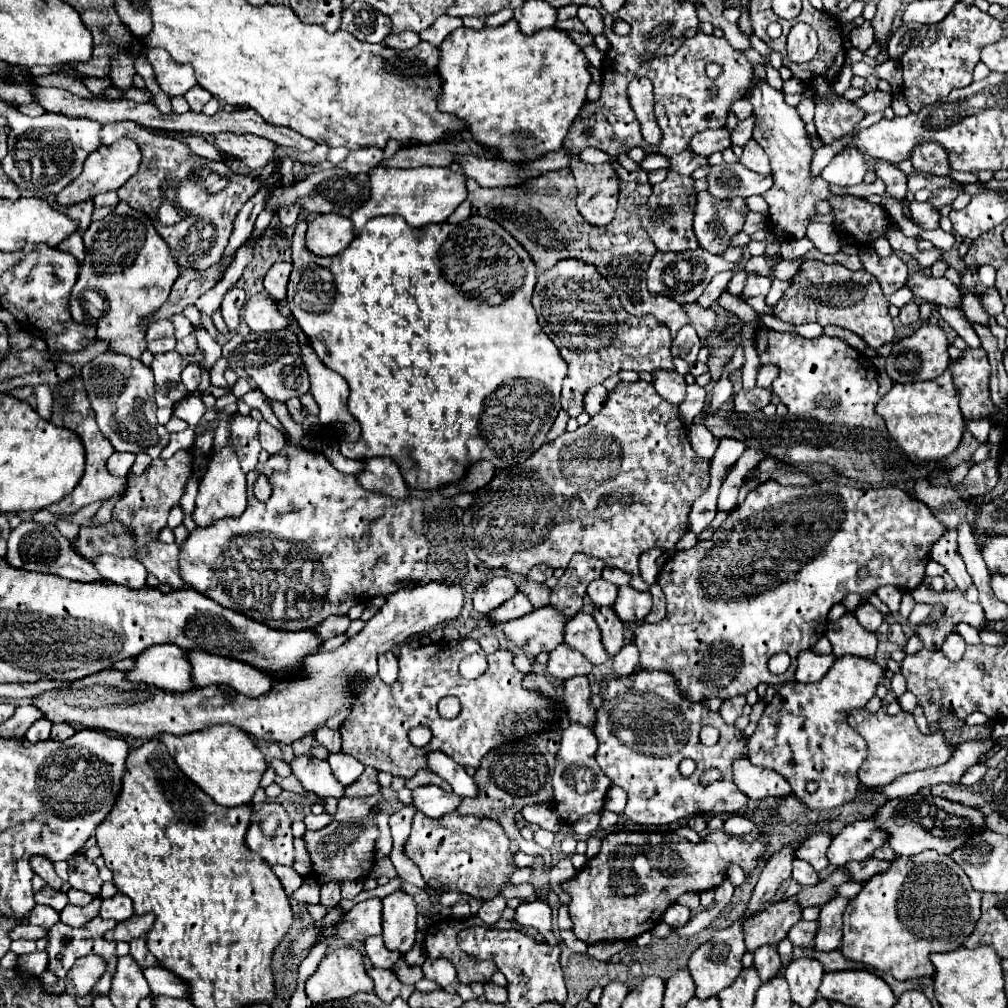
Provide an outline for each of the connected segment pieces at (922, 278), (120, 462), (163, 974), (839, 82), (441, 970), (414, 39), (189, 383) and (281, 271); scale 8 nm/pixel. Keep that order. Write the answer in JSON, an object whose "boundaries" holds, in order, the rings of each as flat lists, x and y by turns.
{"boundaries":[[[917,270,907,276,905,286,913,292,913,296,925,300,943,304,947,308,959,306,959,290,955,284,951,284,947,278,933,278,925,270]],[[113,452,107,460,107,470,113,474,113,476,127,476,131,466,135,462,135,454,129,454,129,452]],[[151,966,151,968,145,968,143,974,155,996,187,998,189,986,185,986,185,982,181,982,181,978,177,978,177,974,173,974,171,970,165,970,161,966]],[[847,63,844,64,841,72,839,72,839,76,835,79,835,84,833,84,833,88,835,88,837,94,842,95,850,88,852,76,853,72,851,66]],[[427,958,425,962,423,962,423,972,425,972,425,976,429,978,429,980,433,980,433,982,437,982,441,988,447,988,457,976,455,976,455,970,453,970,453,964,451,962,445,962,445,958,437,958,437,960,433,960,433,958]],[[403,32,403,34,397,34,395,38,387,38,385,42,387,42,387,44,393,42,393,44,389,44,389,46,395,46,397,50,411,50,411,48,415,48,421,40,419,40,419,34]],[[189,364,189,366,183,370,181,380,183,380,183,384,185,384,185,388,187,388,189,392,197,390,197,386,199,386,199,382,201,382,201,368,199,368,197,364,193,364,193,366]],[[277,262,265,274,265,290,277,302,285,300,285,286,287,286,287,280,289,280,289,272,291,272,289,262]]]}

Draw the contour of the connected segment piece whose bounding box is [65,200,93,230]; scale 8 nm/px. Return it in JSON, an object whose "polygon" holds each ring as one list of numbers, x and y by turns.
{"polygon":[[93,200,91,202,79,202,79,204,73,204,65,210,65,214,69,218,75,218,79,220,81,224,81,230,85,230,89,224,91,224,91,212,93,212]]}

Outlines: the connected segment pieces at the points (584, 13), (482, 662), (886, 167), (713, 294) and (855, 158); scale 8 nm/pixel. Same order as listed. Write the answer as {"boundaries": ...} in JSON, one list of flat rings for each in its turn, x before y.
{"boundaries":[[[581,6,579,12,577,12,577,16,579,16,579,20,587,26,587,30,589,30,593,36,597,36,597,34,603,32,603,16,601,16,601,12,599,12,597,8]],[[471,654,466,656,459,665,460,674,466,679,475,679,481,676,488,668,488,663,483,655]],[[877,162,875,164,875,174,879,180,885,182,887,194,893,196,895,200,903,200,907,194,907,176,893,164,889,162]],[[721,272,721,274,715,274,713,276,713,280,709,282,709,286,703,290,703,294,697,298,697,304,699,306,705,306,705,308,709,308,723,292,725,292,725,286,727,286,727,282,731,280,731,272]],[[855,148,845,150,837,154,837,158,831,160,827,168,823,168,821,178,829,184,841,184,841,186,853,186,863,182,865,176,865,160,863,154]]]}

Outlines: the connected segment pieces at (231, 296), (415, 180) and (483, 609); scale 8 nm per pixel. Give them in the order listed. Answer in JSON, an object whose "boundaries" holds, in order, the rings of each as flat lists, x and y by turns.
{"boundaries":[[[231,288,225,294,225,298,221,302,221,314,223,314,223,320,229,330,237,330,243,304,245,304,245,292,241,288]],[[373,168,369,172,369,178,371,198,365,202,365,206,357,208,351,214,355,234,365,226,367,220,385,214,399,214,413,228,421,228,431,222,445,222,455,212,455,208,467,198,467,176,463,172,453,172,451,168]],[[497,576,493,578,489,584,481,586,475,590,473,594,473,608,481,614,491,614,497,606,501,606,503,602,507,602,509,598,513,598,513,594,517,594,517,586,511,578,505,576]]]}

